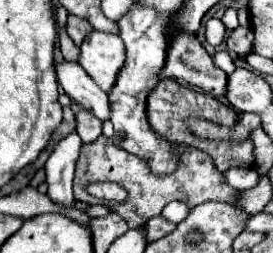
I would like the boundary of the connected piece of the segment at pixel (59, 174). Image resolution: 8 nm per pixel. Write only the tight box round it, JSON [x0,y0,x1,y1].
[44,133,82,209]

